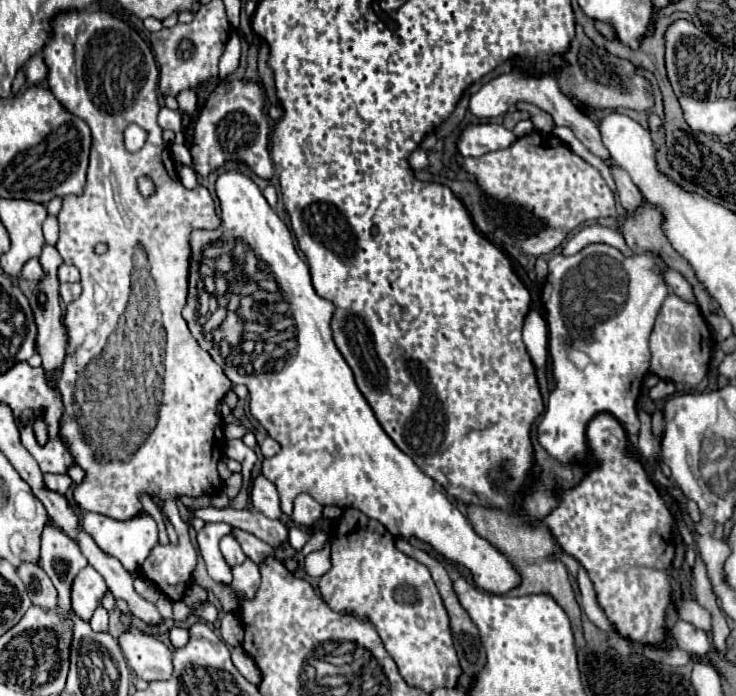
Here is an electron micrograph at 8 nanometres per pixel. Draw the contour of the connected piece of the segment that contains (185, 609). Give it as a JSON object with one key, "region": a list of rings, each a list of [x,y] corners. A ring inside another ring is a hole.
{"region":[[[175,602],[173,604],[173,620],[175,622],[185,622],[187,618],[189,618],[189,614],[191,614],[191,610],[189,610],[189,606],[185,604],[185,602]]]}

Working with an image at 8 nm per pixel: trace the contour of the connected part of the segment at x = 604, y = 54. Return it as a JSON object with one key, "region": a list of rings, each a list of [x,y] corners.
{"region":[[[577,26],[577,36],[571,44],[571,50],[567,54],[569,68],[561,68],[557,72],[561,90],[569,96],[575,96],[583,104],[589,104],[593,108],[631,108],[631,110],[647,110],[653,106],[653,94],[651,86],[645,78],[637,74],[637,68],[621,58],[613,58],[607,50],[597,48],[583,32],[581,26]]]}

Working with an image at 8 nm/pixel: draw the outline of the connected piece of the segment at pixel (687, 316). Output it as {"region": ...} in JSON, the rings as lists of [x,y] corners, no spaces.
{"region":[[[669,294],[657,314],[651,340],[649,340],[651,372],[663,380],[697,386],[709,370],[711,344],[713,344],[713,338],[711,338],[709,326],[703,320],[701,312],[695,308],[695,304],[689,304],[679,296]]]}

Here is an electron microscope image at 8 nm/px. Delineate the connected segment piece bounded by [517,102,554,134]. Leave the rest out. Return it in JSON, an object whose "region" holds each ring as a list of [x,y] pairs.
{"region":[[[519,102],[517,108],[522,111],[530,113],[530,119],[533,123],[533,131],[543,132],[543,134],[552,134],[554,121],[550,114],[542,111],[533,104],[526,102]]]}

